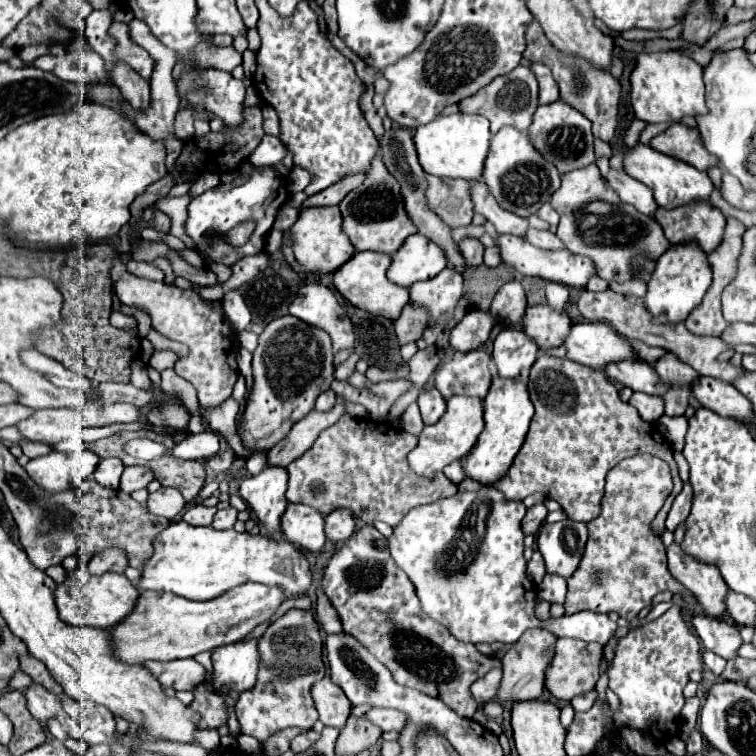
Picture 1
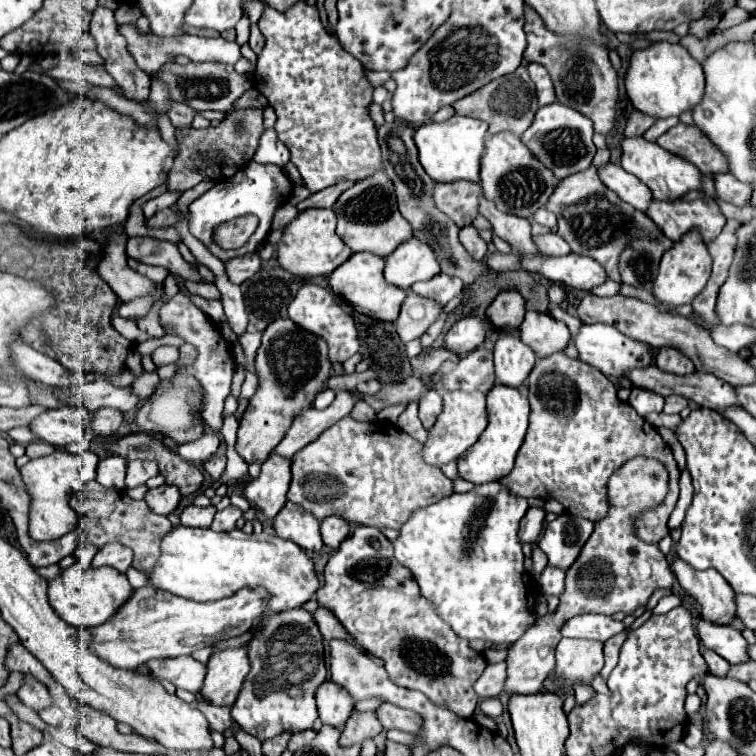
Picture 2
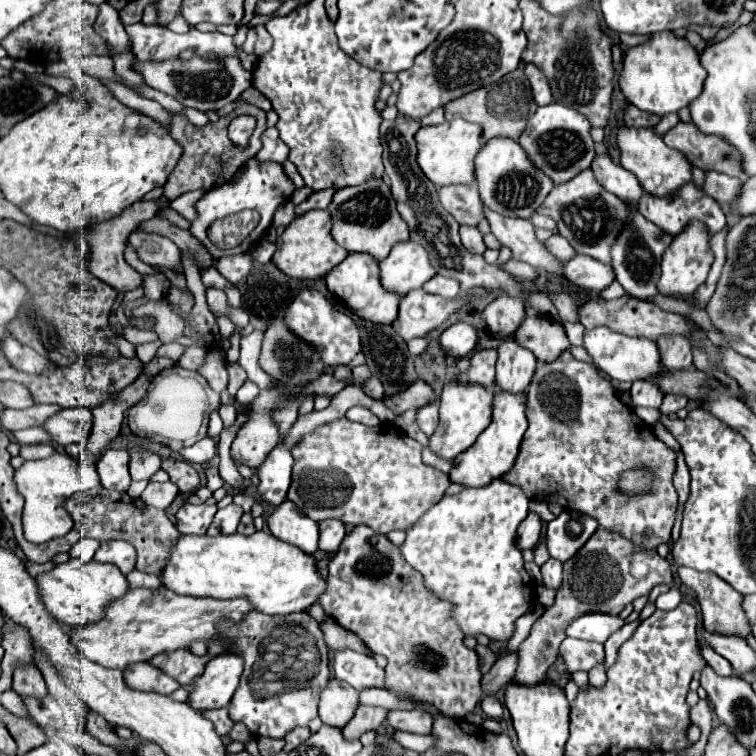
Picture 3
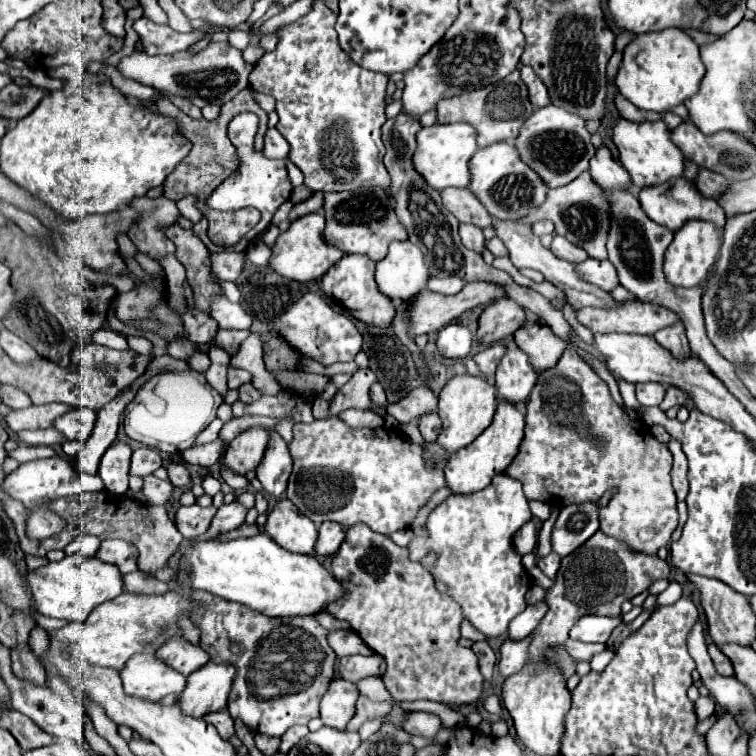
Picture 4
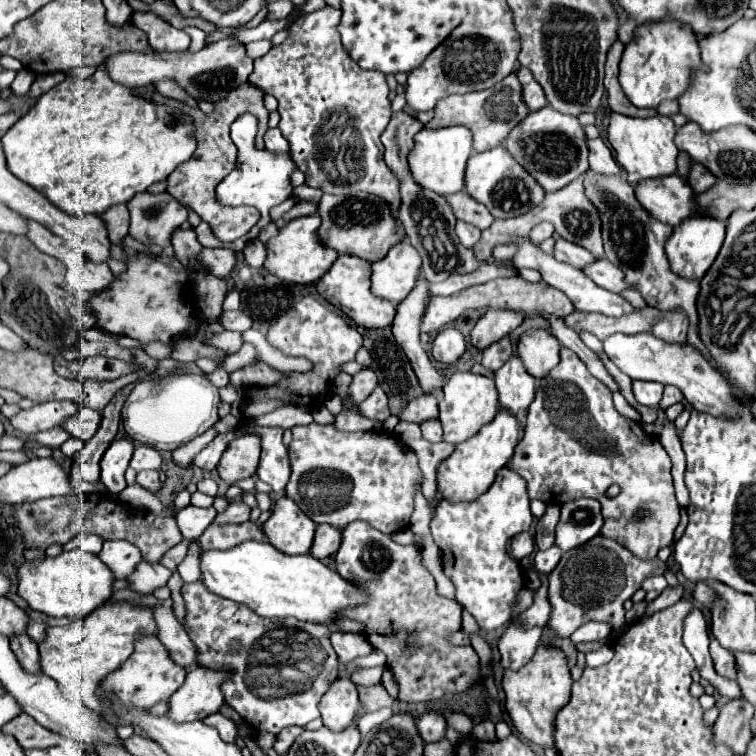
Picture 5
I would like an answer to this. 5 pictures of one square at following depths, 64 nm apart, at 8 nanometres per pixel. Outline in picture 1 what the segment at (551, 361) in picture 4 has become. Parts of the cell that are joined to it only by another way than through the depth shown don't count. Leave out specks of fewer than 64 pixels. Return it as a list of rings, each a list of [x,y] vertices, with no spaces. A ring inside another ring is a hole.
[[[548,304],[528,308],[522,322],[522,330],[540,344],[540,352],[562,346],[570,332],[570,326],[572,324],[568,314],[558,314]]]

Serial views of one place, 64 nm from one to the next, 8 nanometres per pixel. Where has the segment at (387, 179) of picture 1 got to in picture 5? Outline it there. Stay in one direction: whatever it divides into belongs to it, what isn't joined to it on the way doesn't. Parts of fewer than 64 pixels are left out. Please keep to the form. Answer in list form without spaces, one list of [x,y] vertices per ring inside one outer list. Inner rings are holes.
[[[324,194],[322,204],[318,202],[318,216],[322,224],[318,228],[318,236],[322,244],[334,248],[338,254],[352,254],[368,262],[382,260],[388,250],[400,242],[398,234],[394,232],[394,218],[390,206],[372,194],[352,194],[352,196],[332,196]]]

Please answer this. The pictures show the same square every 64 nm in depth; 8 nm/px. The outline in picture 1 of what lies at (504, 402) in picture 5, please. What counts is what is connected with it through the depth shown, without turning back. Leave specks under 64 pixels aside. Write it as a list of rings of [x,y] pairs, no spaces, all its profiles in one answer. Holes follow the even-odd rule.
[[[506,328],[494,340],[492,358],[502,378],[518,378],[522,370],[530,370],[536,354],[538,346],[518,328]]]

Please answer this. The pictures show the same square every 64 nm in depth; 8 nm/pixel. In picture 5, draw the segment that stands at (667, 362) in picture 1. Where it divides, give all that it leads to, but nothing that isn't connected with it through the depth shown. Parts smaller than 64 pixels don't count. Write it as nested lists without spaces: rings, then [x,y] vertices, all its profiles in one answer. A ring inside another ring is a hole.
[[[668,310],[664,312],[664,320],[656,320],[656,324],[652,324],[652,334],[664,342],[686,344],[686,332],[688,316],[680,310]],[[666,386],[664,388],[664,394],[662,394],[662,400],[660,400],[660,406],[662,408],[668,408],[670,404],[676,404],[676,402],[682,402],[684,400],[684,394],[674,388],[674,386]]]

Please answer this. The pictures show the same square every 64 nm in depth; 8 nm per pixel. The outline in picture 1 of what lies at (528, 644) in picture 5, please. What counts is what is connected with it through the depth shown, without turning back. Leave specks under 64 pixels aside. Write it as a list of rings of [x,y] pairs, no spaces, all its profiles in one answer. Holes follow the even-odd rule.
[[[492,668],[484,678],[476,680],[472,684],[472,694],[474,694],[476,702],[486,704],[486,702],[494,700],[498,686],[500,686],[500,680],[502,680],[502,668]]]

